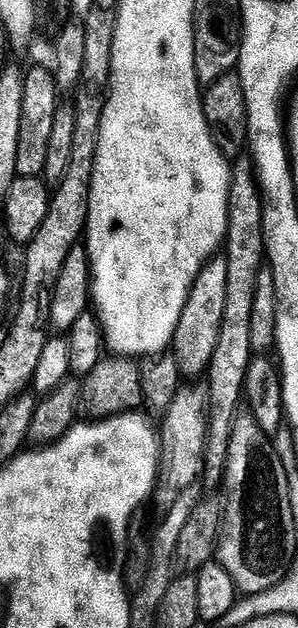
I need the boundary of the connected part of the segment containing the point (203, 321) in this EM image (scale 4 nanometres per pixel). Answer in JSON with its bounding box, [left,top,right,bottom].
[171,256,227,375]

